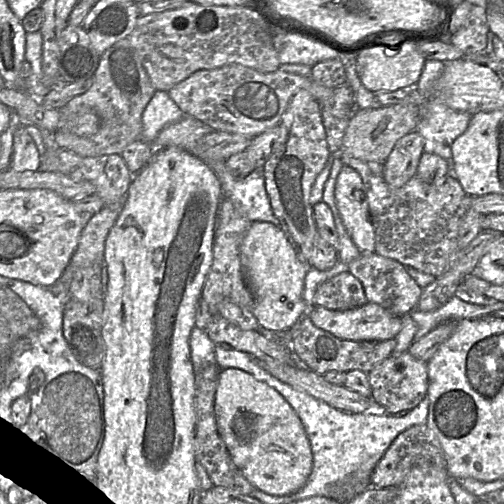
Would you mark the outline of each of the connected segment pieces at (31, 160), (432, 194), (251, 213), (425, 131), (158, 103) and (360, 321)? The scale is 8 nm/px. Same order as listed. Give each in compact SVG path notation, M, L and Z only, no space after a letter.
M21 125L14 133L13 152L9 169L15 172L38 171L41 155L37 146L28 133L26 126Z
M342 151L337 156L361 177L375 232L377 254L437 277L444 272L453 255L483 230L483 214L470 207L471 196L466 194L452 172L432 183L413 176L402 187L394 188L383 177L383 163L364 162Z
M216 161L211 167L219 178L225 197L231 199L236 210L250 222L267 222L278 225L265 189L265 178L262 167L252 171L244 178L236 178L226 167L225 161Z
M435 98L431 109L416 127L426 137L426 152L436 154L451 164L452 144L466 130L470 117L467 112L455 111Z
M156 91L142 114L141 141L151 144L159 132L185 114L165 91Z
M370 302L345 311L315 307L308 318L316 327L351 341L392 340L402 327L402 317Z

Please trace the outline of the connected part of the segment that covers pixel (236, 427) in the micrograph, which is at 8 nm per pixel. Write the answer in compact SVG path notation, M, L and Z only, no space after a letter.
M225 368L218 377L215 417L218 432L234 464L256 489L274 496L286 496L305 485L313 462L310 443L299 417L276 390L243 370Z

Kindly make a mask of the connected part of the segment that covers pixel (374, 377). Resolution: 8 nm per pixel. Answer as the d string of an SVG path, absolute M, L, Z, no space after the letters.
M408 351L392 354L368 373L371 399L375 405L370 414L393 415L409 412L426 396L428 390L428 363L415 359Z

